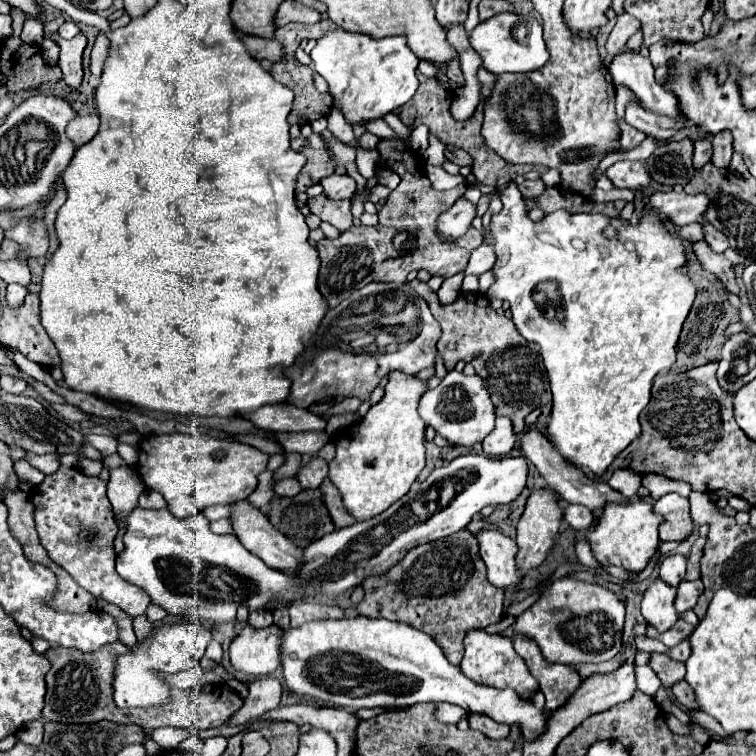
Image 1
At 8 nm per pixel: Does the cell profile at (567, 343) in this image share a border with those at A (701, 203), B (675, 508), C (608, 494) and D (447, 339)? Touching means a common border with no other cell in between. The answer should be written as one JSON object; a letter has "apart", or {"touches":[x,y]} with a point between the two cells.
{"A":{"touches":[660,214]},"B":"apart","C":{"touches":[563,455]},"D":{"touches":[540,355]}}

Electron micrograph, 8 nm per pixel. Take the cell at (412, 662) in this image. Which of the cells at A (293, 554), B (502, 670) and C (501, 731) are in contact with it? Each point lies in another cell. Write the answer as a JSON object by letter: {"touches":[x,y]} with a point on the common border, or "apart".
{"A":"apart","B":{"touches":[492,686]},"C":{"touches":[491,719]}}

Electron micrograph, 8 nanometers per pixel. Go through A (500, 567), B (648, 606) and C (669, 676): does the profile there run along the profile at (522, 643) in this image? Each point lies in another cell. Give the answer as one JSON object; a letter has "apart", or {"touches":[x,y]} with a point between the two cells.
{"A":"apart","B":"apart","C":"apart"}

